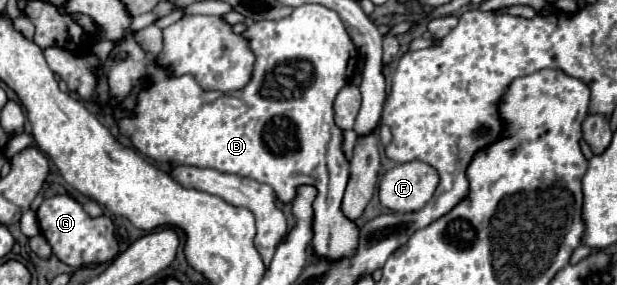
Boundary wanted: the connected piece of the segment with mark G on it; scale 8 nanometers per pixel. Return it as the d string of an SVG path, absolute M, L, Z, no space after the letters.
M57 195L47 197L41 207L37 209L39 227L45 239L49 241L53 253L59 261L63 261L69 267L83 267L93 263L109 263L119 253L119 239L115 235L115 223L109 215L101 217L89 217L83 207L71 199L69 195Z

